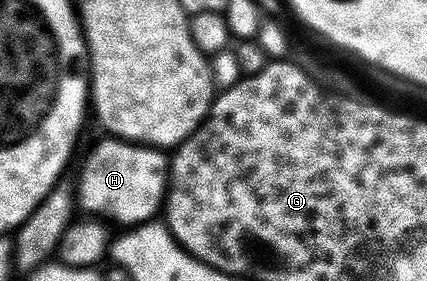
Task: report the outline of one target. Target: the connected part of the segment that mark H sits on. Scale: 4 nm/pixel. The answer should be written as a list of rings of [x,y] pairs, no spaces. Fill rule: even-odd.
[[[103,138],[92,148],[80,172],[76,200],[81,213],[126,226],[151,221],[161,211],[170,179],[170,160],[159,148],[134,144],[119,138]]]

